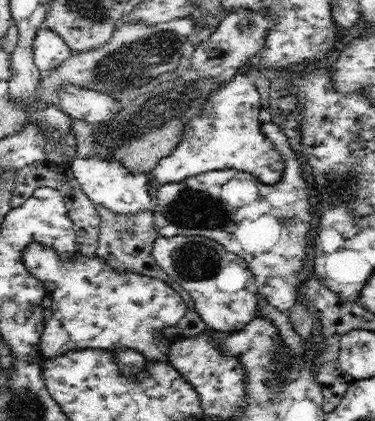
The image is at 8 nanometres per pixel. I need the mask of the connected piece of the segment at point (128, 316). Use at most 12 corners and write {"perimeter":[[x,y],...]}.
{"perimeter":[[97,255],[22,258],[50,288],[42,356],[131,348],[168,361],[188,307],[165,281]]}

